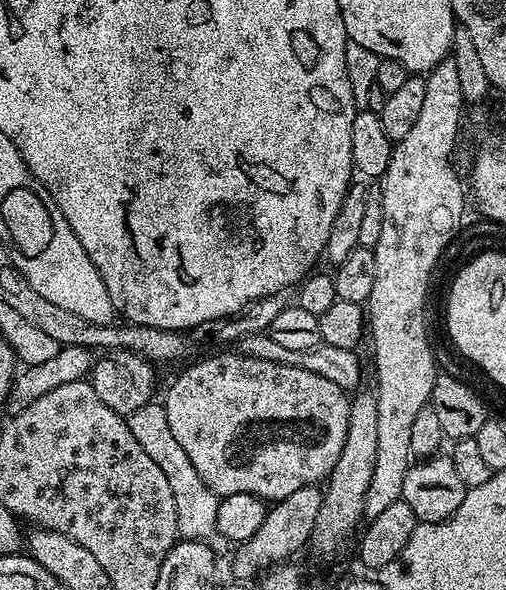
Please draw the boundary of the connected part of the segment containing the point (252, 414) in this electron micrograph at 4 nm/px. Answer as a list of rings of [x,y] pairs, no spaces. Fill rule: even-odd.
[[[239,351],[224,352],[221,356],[208,356],[197,364],[192,364],[172,385],[168,393],[162,397],[166,412],[166,419],[170,424],[171,433],[175,441],[186,450],[186,455],[194,464],[198,477],[202,482],[223,498],[230,494],[254,494],[259,500],[275,502],[286,498],[286,494],[294,494],[294,490],[302,490],[302,486],[319,485],[327,481],[329,474],[334,470],[334,462],[338,462],[338,454],[342,454],[342,445],[346,442],[348,429],[349,393],[343,392],[330,378],[322,378],[319,374],[310,374],[310,370],[302,370],[298,366],[286,366],[278,362],[268,362],[262,358],[250,358]]]

